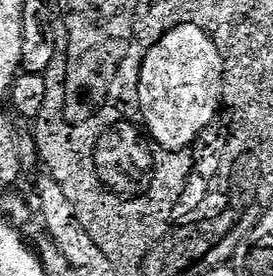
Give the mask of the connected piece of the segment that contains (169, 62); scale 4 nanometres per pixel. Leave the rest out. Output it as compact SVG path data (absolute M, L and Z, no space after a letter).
M177 25L175 29L163 33L161 40L146 52L141 62L143 65L139 68L139 108L143 111L144 122L147 123L147 126L145 125L146 135L160 148L164 148L166 152L183 152L190 149L195 141L203 135L203 131L216 123L221 112L221 105L223 104L223 59L217 46L208 38L205 30L198 29L197 26L193 25Z

